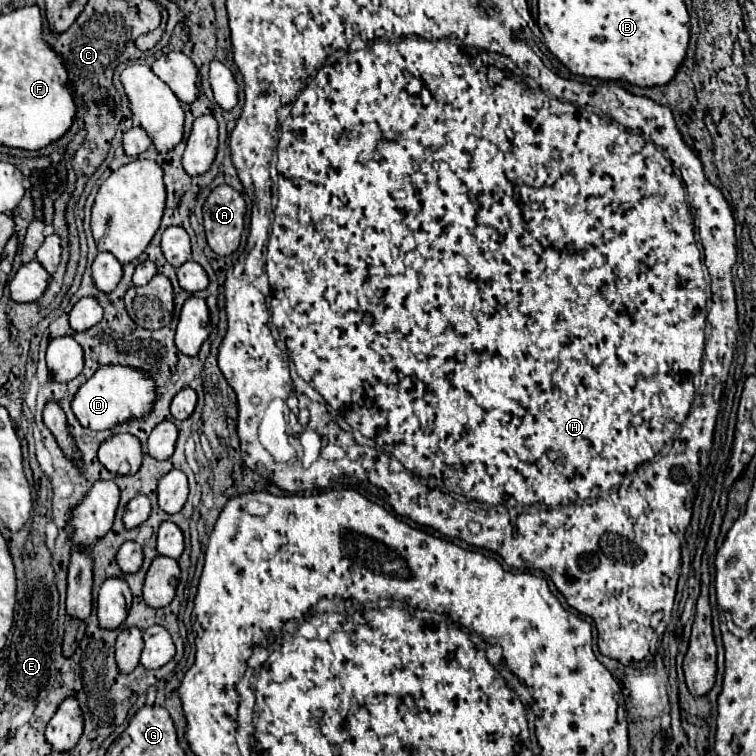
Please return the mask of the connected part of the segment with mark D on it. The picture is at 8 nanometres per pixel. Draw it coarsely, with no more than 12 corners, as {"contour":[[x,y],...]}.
{"contour":[[105,364],[75,394],[81,426],[111,430],[147,418],[147,370]]}

